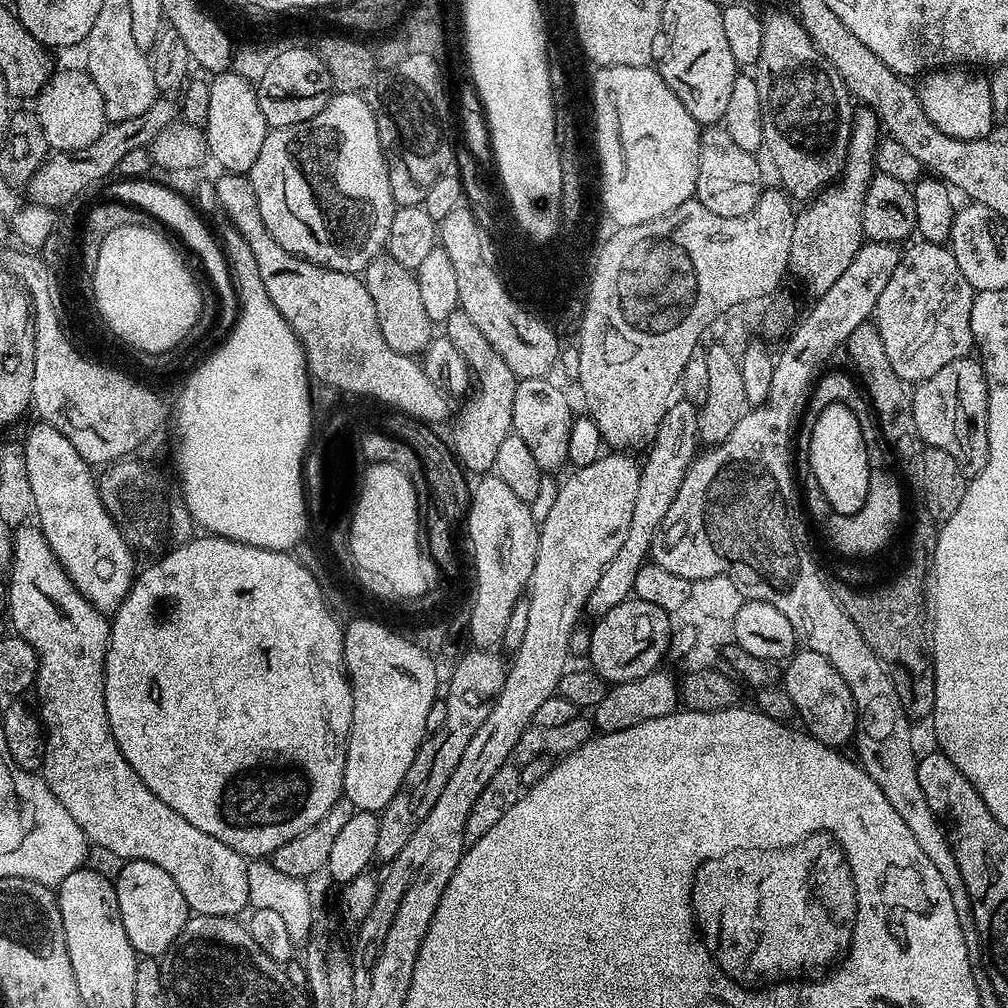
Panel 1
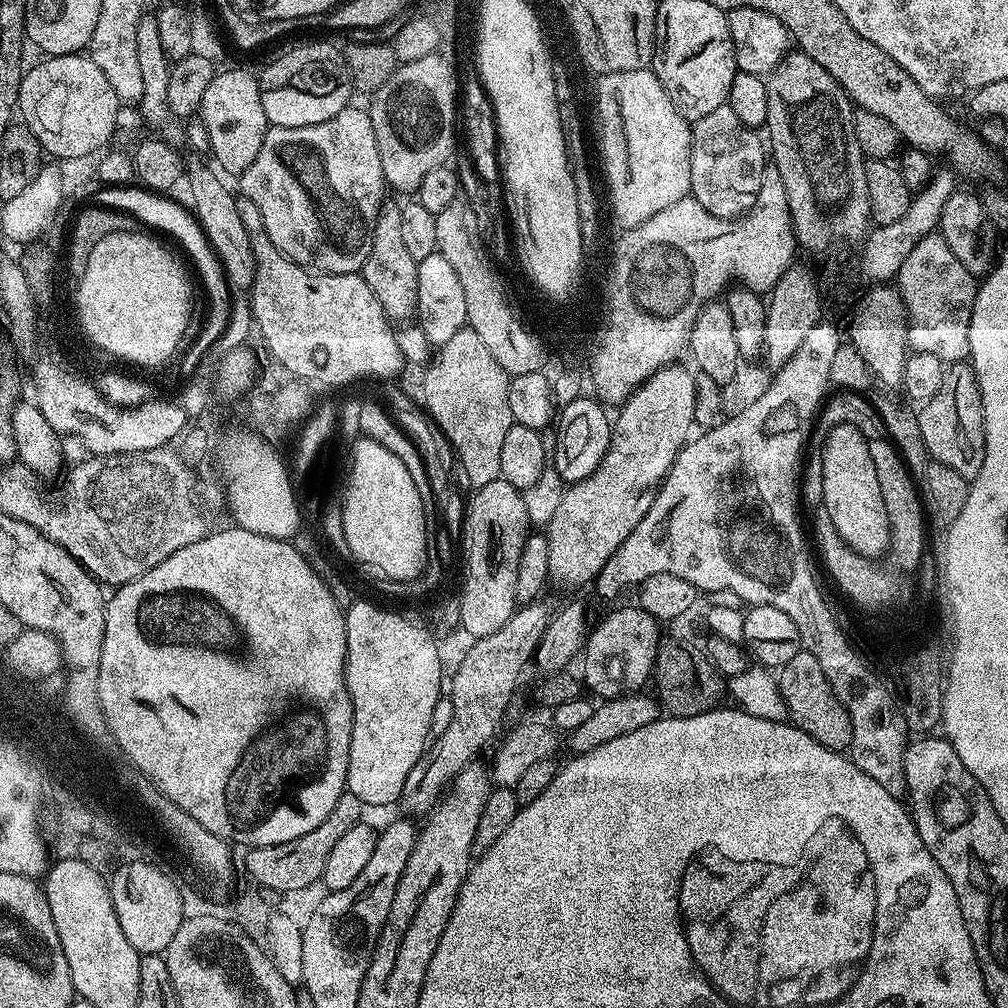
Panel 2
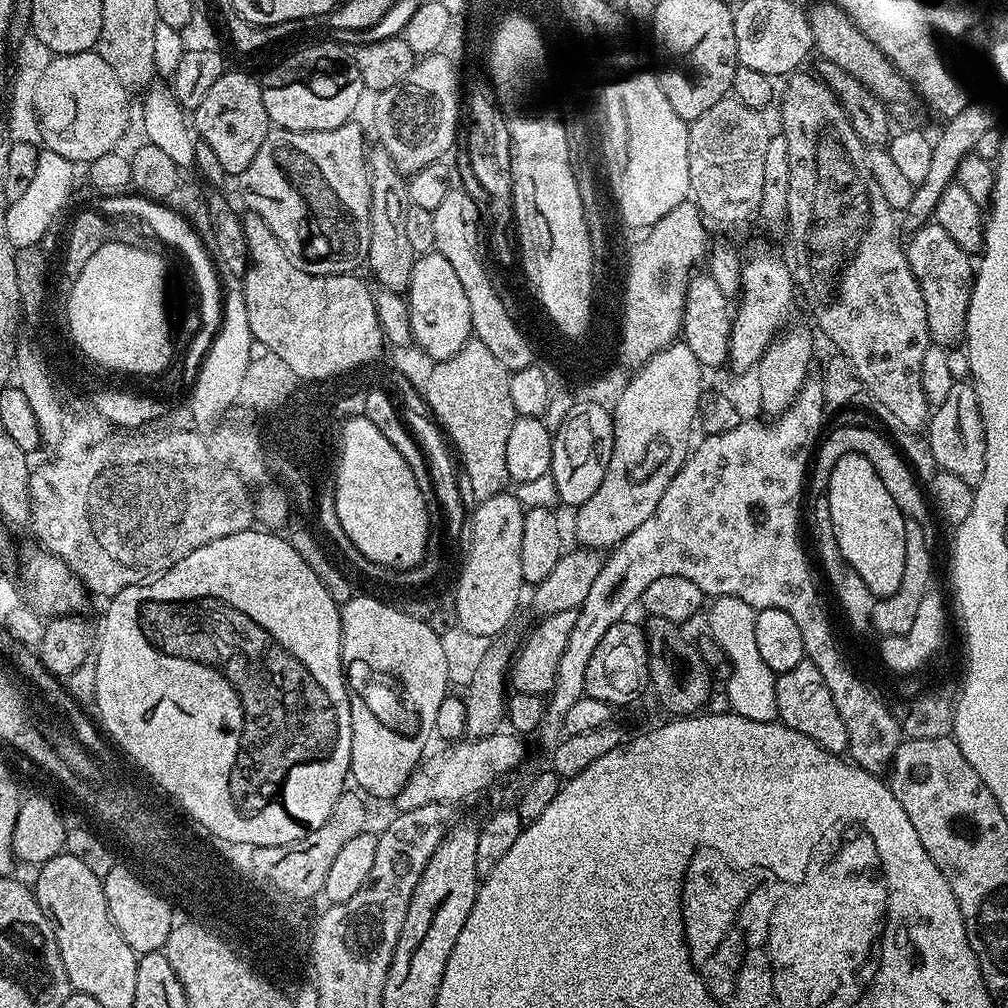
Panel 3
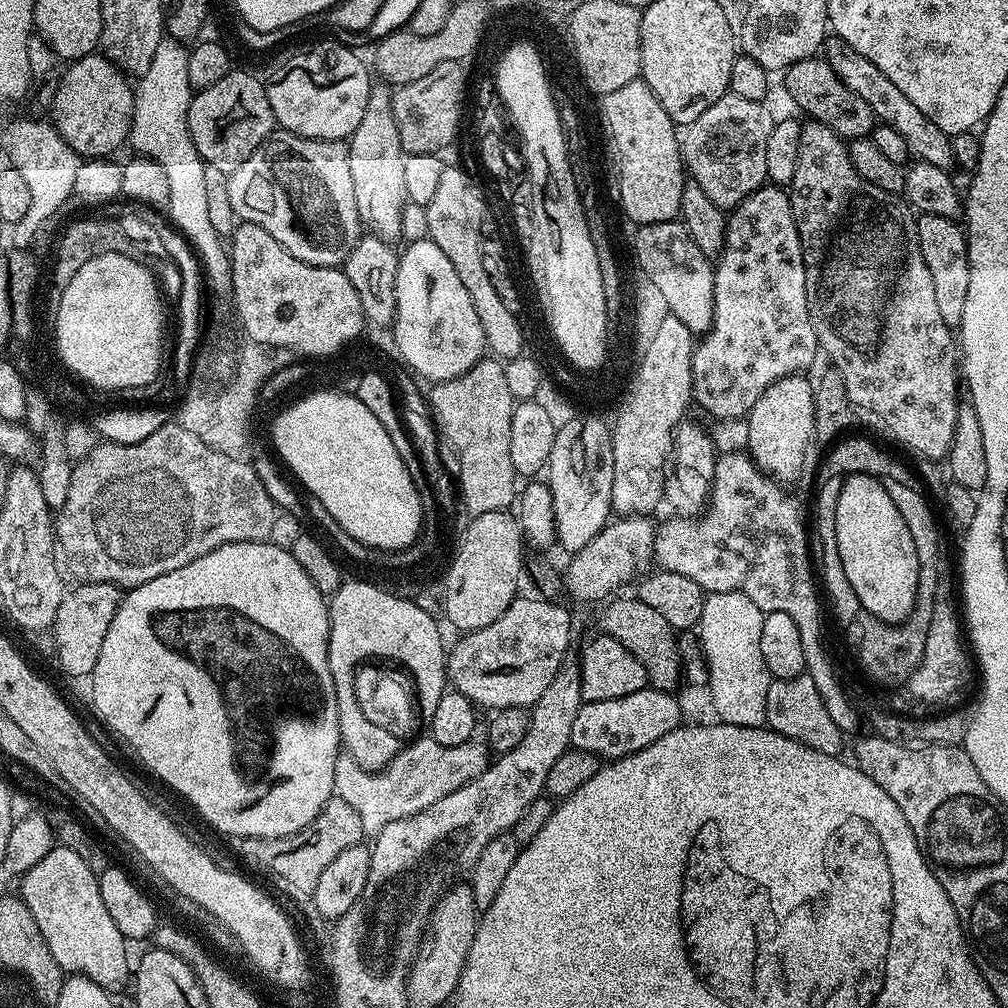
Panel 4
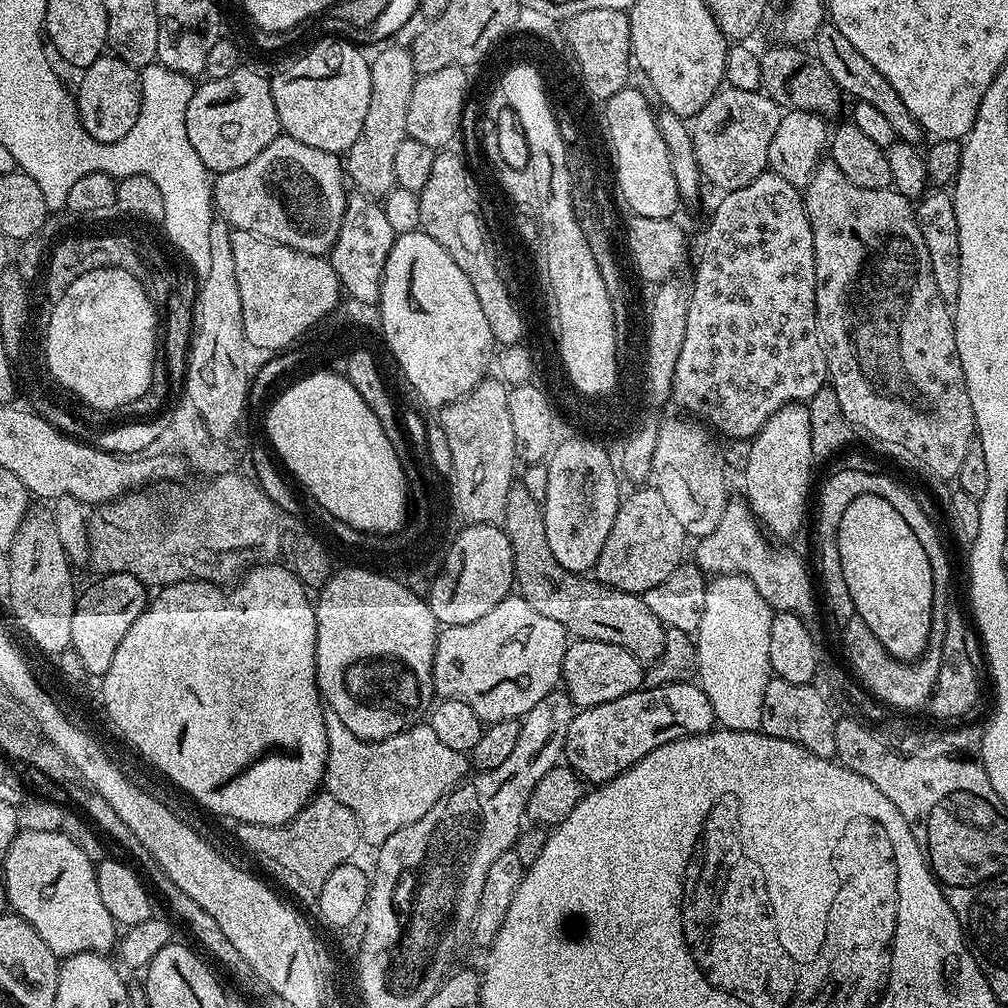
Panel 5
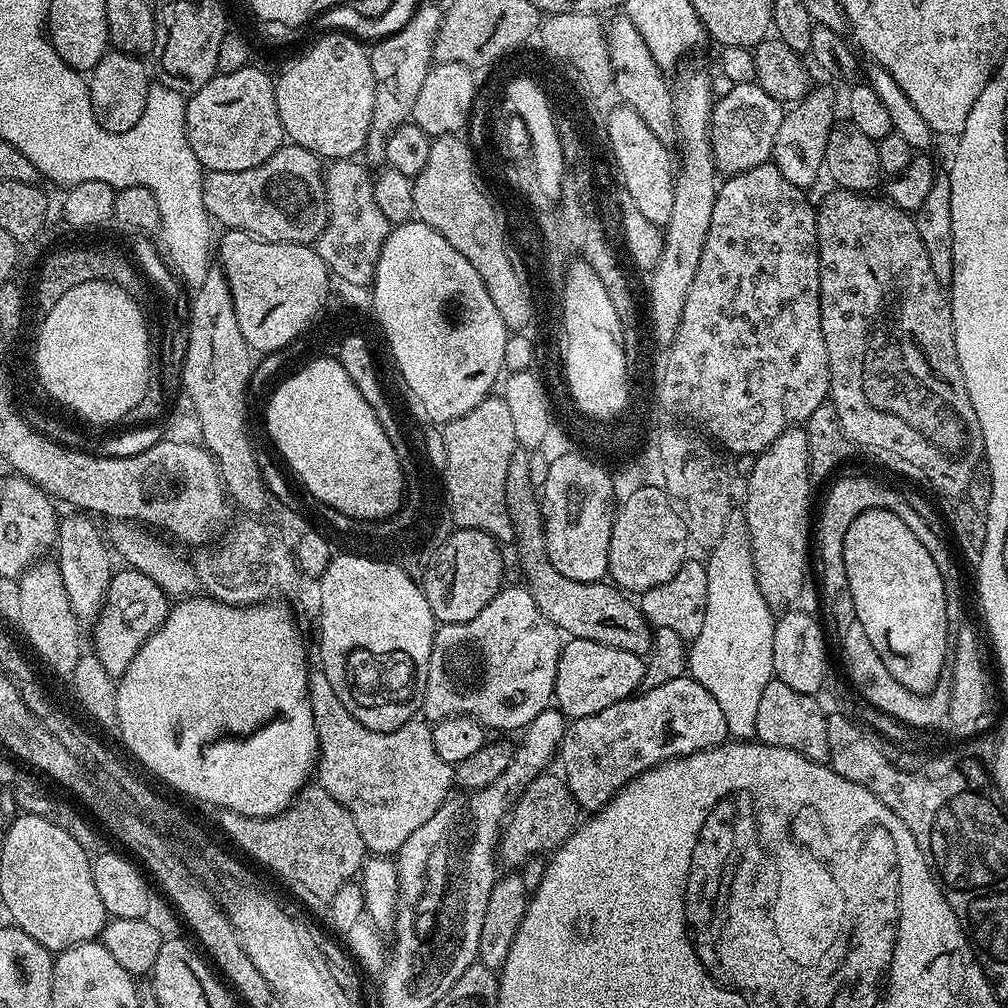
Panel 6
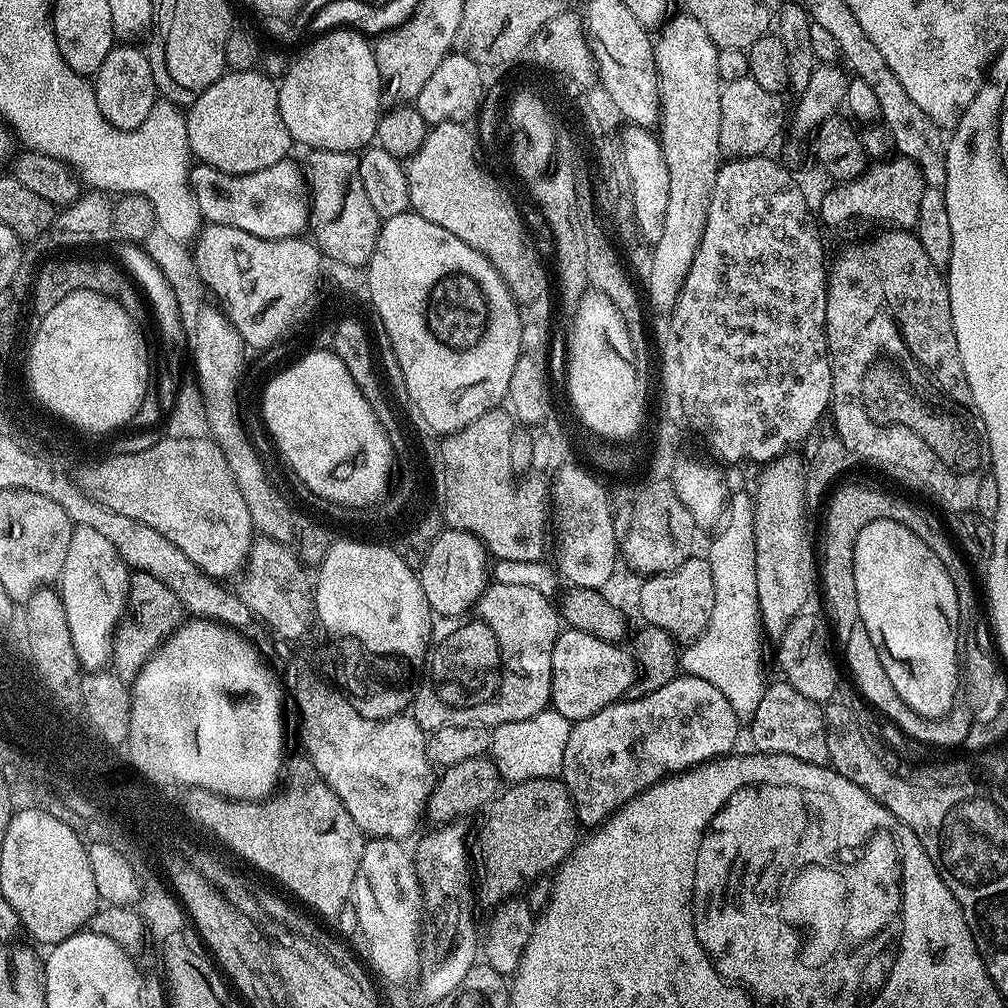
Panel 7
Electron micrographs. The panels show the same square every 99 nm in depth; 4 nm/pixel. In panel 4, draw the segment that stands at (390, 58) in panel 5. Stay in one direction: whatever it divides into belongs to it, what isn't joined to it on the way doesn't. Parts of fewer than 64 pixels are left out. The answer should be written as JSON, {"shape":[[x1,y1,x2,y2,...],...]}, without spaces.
{"shape":[[373,83,366,114,347,141,350,154,350,178,354,182,354,202,358,202,360,223,379,240,396,242,402,230,402,210,408,204,405,185,406,155,398,138,398,126,392,117,393,89,387,83]]}

